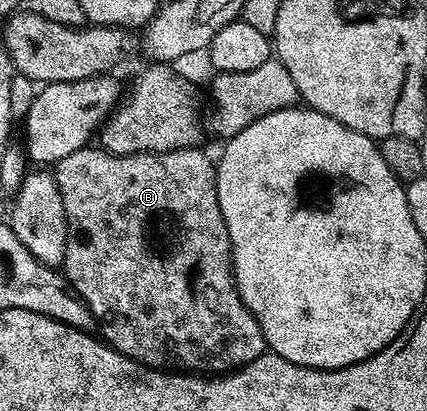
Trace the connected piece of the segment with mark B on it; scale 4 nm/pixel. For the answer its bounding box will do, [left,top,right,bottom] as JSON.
[52,147,267,375]

